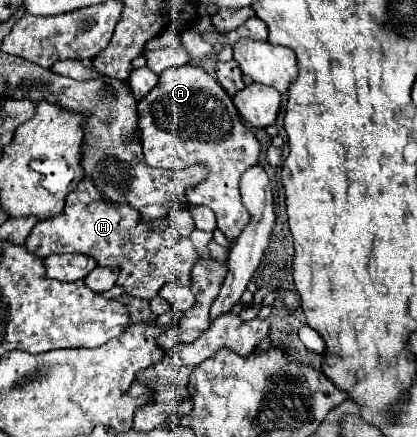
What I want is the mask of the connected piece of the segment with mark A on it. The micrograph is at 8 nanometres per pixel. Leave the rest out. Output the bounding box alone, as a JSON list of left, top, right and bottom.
[138,65,260,239]

